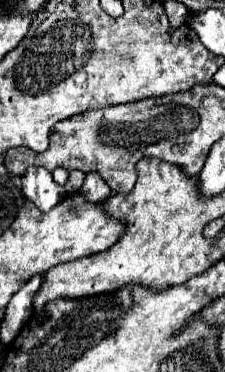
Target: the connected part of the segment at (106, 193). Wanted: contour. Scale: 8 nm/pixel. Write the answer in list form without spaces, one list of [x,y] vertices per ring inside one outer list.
[[[88,172],[80,190],[90,202],[102,202],[106,198],[110,198],[110,188],[108,184],[100,178],[100,174],[96,172]]]

